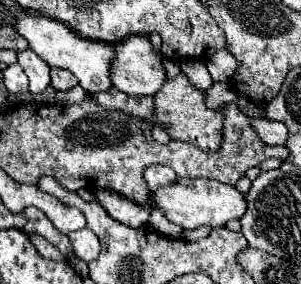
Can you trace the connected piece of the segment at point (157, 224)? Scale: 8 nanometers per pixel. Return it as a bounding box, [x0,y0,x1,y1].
[149,210,183,238]

